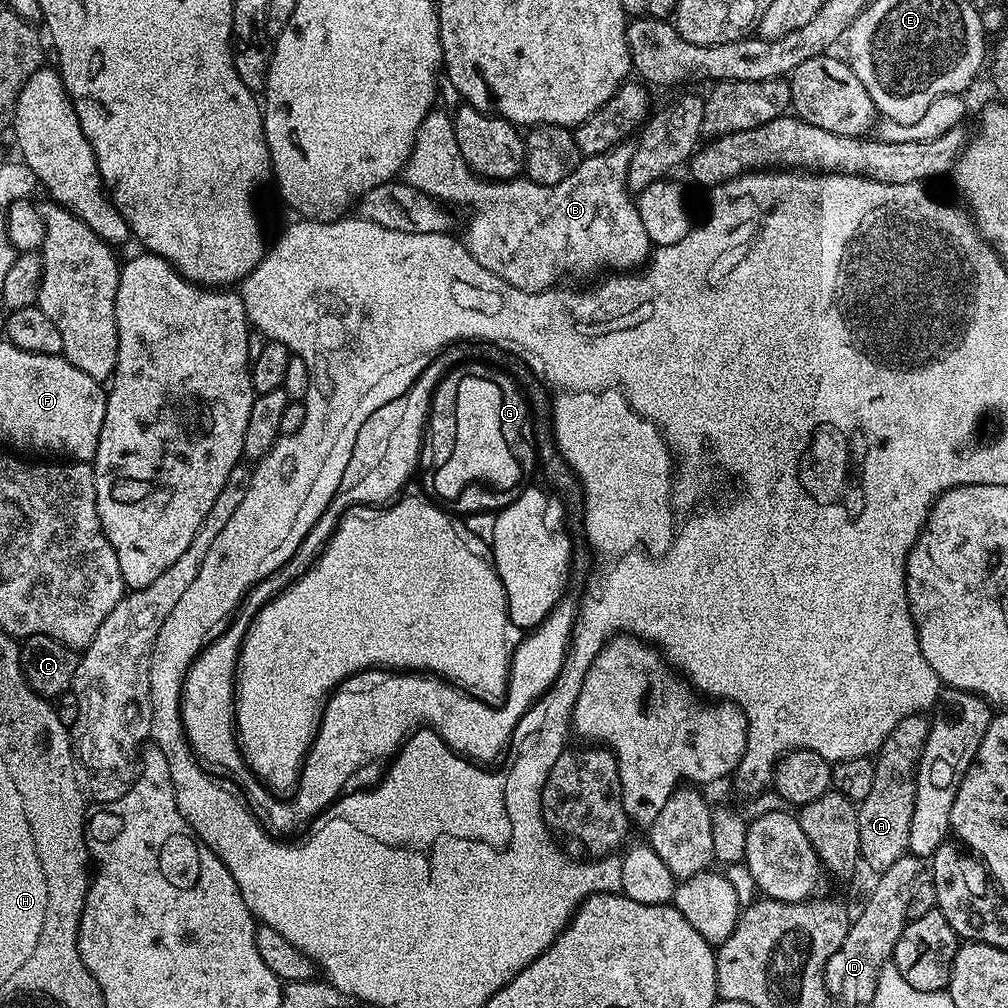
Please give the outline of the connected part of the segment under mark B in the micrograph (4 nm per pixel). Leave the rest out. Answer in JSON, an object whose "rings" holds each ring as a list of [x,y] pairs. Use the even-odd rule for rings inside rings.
{"rings":[[[433,110],[426,114],[422,126],[418,126],[416,145],[412,148],[402,176],[407,183],[438,201],[453,200],[456,204],[476,208],[468,220],[462,243],[476,259],[478,266],[490,270],[518,290],[541,292],[557,287],[567,272],[572,276],[592,276],[595,272],[603,273],[605,270],[624,274],[648,263],[654,245],[646,234],[646,226],[642,226],[642,218],[638,218],[633,193],[628,190],[628,171],[635,150],[635,143],[625,142],[615,144],[602,154],[583,157],[574,174],[570,174],[570,178],[562,178],[562,182],[554,186],[536,184],[527,178],[485,180],[472,171],[466,158],[462,158],[452,116],[443,110]]]}

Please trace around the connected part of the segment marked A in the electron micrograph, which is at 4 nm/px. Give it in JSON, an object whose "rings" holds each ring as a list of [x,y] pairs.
{"rings":[[[924,714],[907,716],[890,730],[886,742],[874,753],[874,786],[864,800],[859,801],[858,814],[858,842],[860,843],[860,860],[872,871],[879,874],[890,870],[898,858],[908,852],[910,842],[910,822],[914,818],[914,790],[916,789],[916,768],[920,765],[920,755],[924,749],[924,740],[928,736],[929,717]]]}

